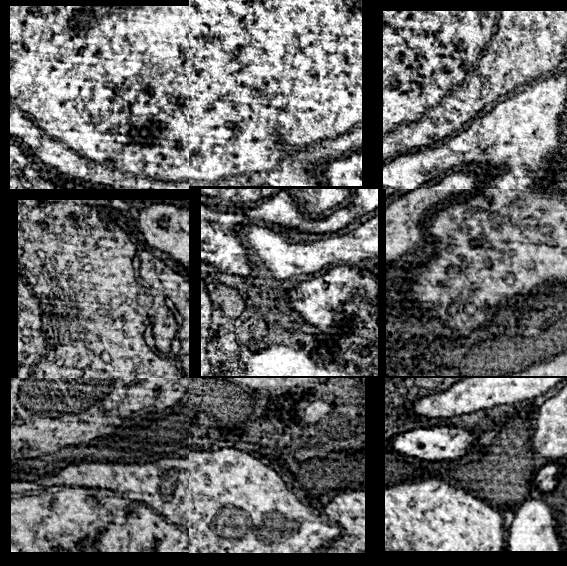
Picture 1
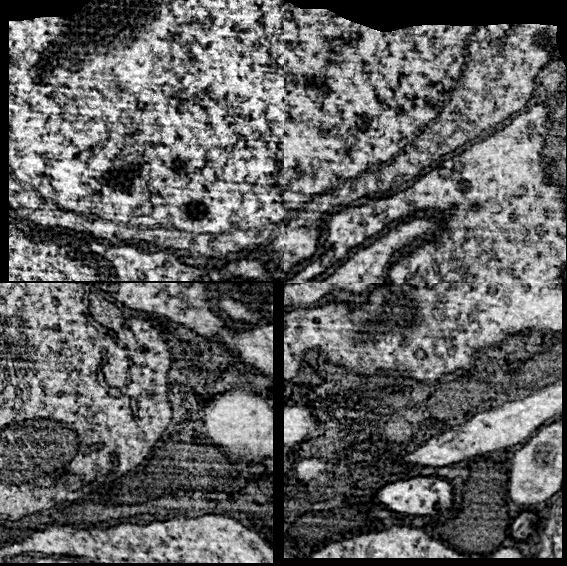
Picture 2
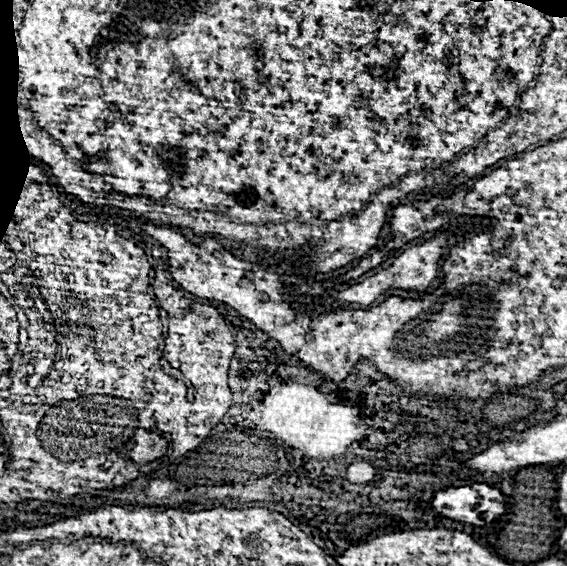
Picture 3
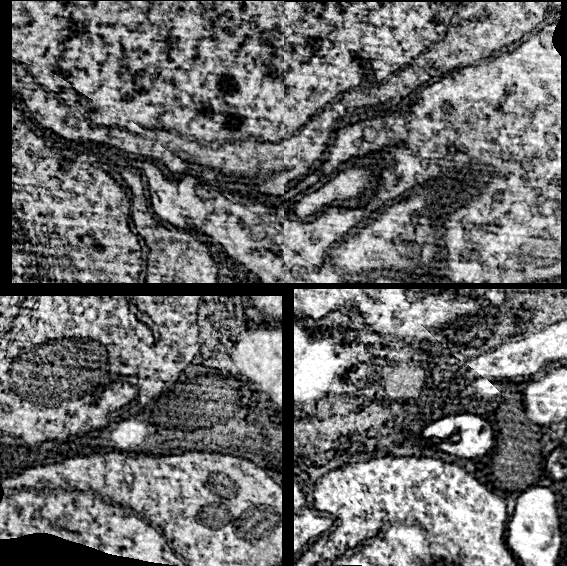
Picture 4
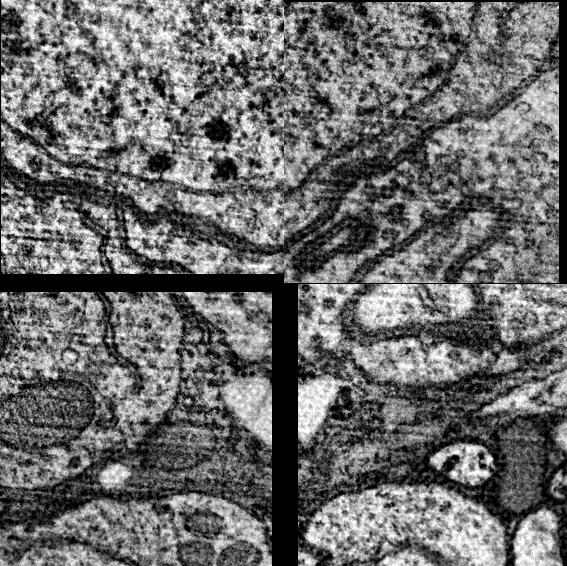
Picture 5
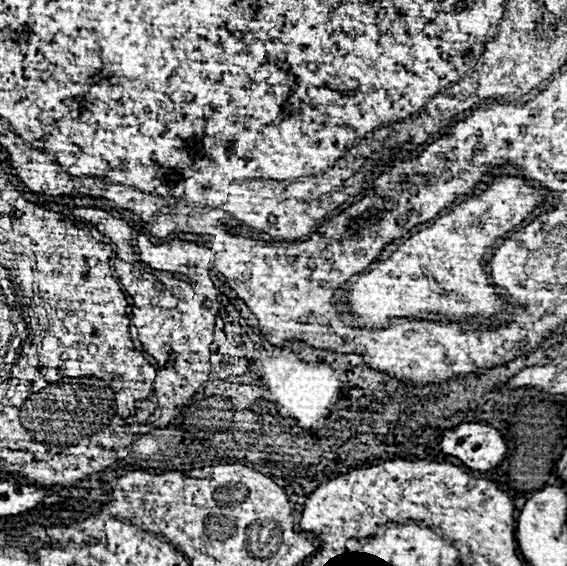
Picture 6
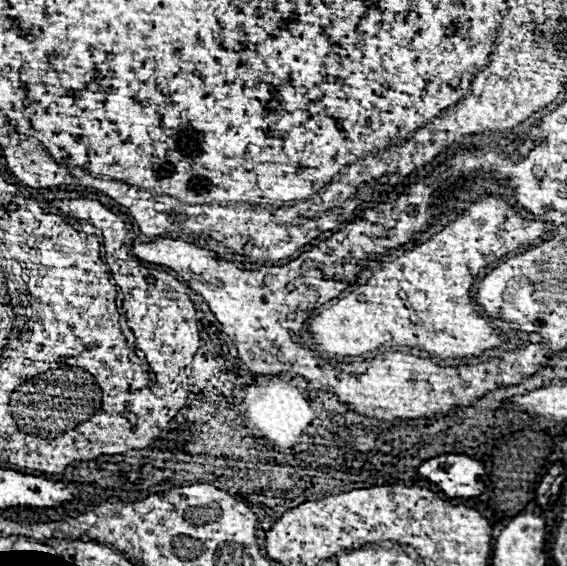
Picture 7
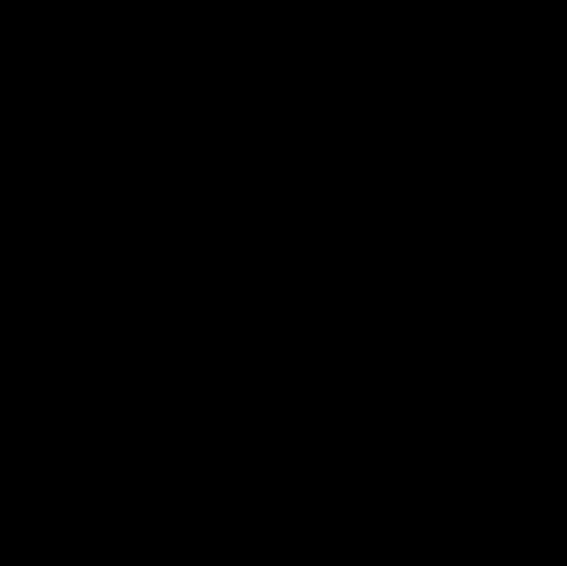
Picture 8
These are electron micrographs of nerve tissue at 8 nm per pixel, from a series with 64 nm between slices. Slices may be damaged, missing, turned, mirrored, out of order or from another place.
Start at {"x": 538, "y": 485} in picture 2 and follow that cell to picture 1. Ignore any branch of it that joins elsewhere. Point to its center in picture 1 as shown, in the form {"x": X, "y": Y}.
{"x": 565, "y": 423}

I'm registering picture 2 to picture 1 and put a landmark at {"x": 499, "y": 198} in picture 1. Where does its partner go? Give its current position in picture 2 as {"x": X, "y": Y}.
{"x": 467, "y": 248}

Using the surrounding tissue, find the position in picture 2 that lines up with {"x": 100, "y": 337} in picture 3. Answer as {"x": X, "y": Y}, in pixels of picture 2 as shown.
{"x": 40, "y": 359}

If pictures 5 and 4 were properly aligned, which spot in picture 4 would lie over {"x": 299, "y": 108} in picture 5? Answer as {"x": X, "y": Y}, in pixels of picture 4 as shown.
{"x": 301, "y": 55}

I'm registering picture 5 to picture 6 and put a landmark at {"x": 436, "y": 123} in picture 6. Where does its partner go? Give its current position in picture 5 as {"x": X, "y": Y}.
{"x": 406, "y": 144}

